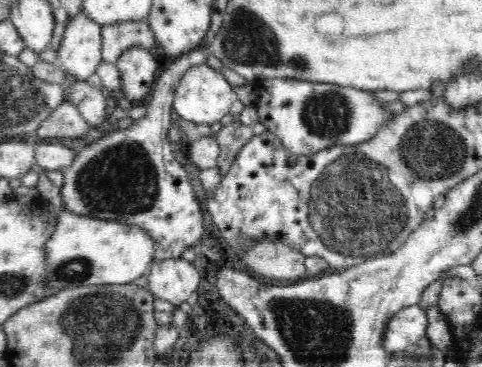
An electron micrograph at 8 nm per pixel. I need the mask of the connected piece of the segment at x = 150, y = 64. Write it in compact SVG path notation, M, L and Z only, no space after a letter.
M134 46L115 63L121 76L121 91L124 100L128 99L133 105L150 95L154 89L158 60L154 59L145 48Z

